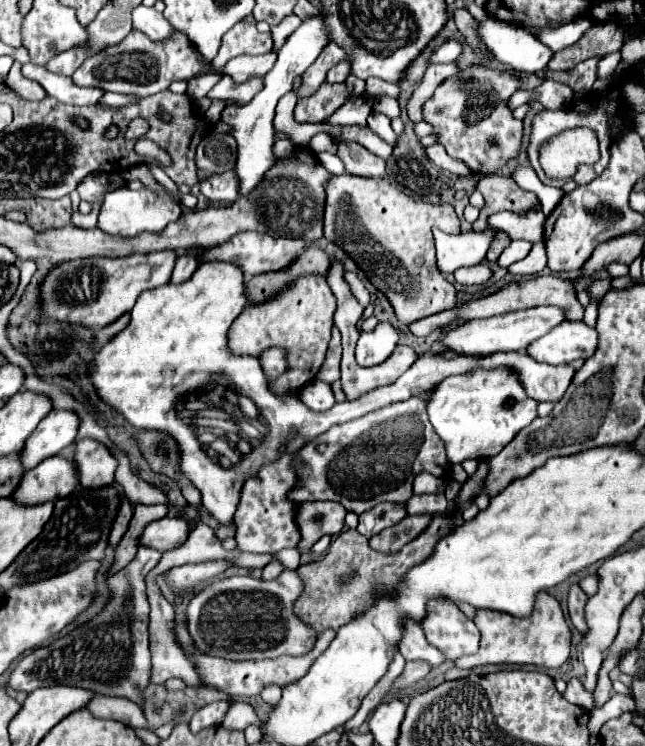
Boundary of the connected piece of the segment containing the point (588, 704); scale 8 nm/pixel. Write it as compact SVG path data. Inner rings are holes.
M570 679L570 681L568 681L568 687L566 687L566 691L564 691L562 697L564 697L566 701L574 703L574 705L584 707L584 709L592 709L592 707L594 707L594 697L592 697L592 693L584 691L584 687L582 687L582 683L580 683L578 679Z

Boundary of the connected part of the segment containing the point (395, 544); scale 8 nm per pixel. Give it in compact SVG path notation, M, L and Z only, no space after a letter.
M408 515L400 523L382 529L368 543L376 551L398 551L402 549L402 545L414 541L428 527L430 519L432 515Z

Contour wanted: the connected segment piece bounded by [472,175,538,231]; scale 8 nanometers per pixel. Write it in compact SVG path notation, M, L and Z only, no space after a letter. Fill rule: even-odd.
M484 175L480 177L476 189L484 195L484 207L480 211L480 217L472 223L474 231L482 231L488 227L486 217L498 211L516 211L524 213L538 197L534 193L522 191L514 181L510 181L504 175Z

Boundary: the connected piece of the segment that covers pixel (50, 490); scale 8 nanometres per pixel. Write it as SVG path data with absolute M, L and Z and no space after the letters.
M54 455L22 475L12 499L18 505L38 505L70 495L76 485L78 473L72 457Z

